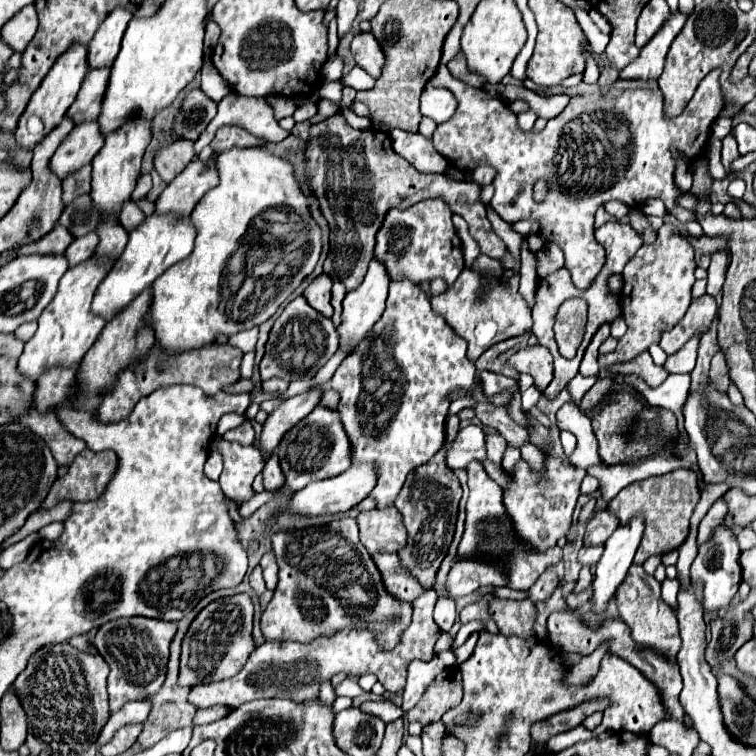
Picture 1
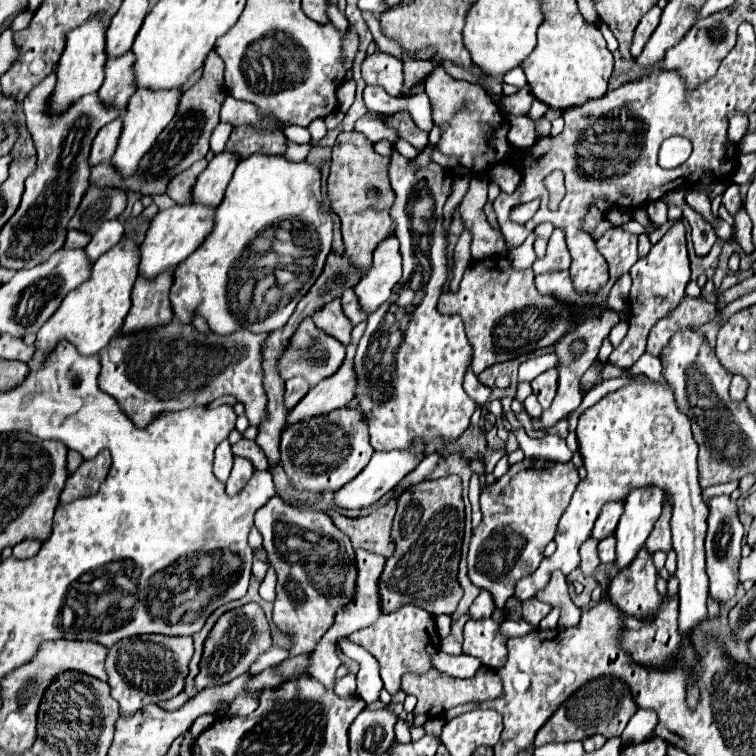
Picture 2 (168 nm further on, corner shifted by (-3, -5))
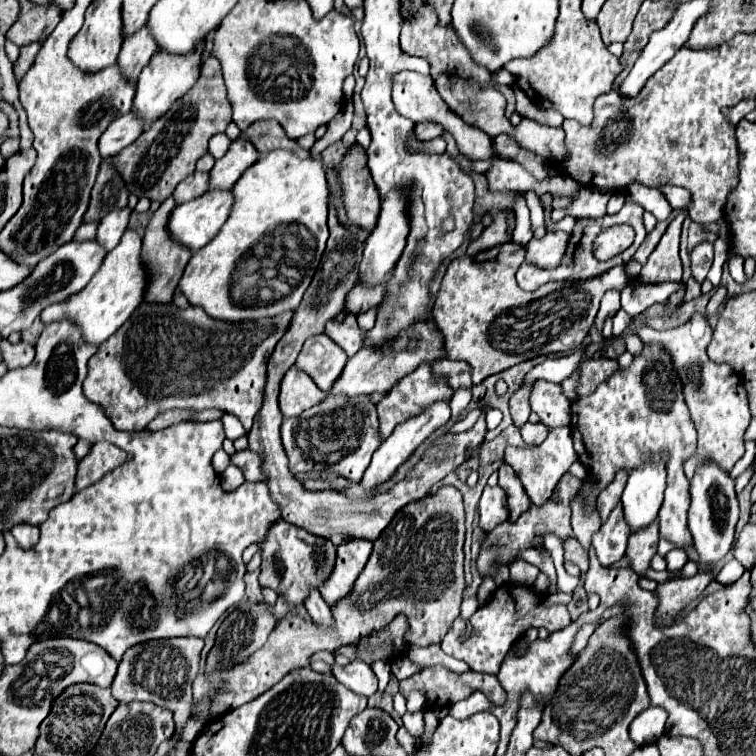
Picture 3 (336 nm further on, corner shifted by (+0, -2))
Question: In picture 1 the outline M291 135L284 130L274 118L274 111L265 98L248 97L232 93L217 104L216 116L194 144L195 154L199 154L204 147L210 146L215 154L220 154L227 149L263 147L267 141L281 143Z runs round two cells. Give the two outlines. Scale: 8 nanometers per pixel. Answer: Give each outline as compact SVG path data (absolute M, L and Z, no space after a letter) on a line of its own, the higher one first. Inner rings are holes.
M232 93L217 104L216 116L194 144L195 154L210 145L218 129L238 125L251 135L270 143L281 143L291 135L274 118L274 111L265 98L248 97Z
M226 125L216 132L216 136L210 143L210 148L214 150L215 154L220 154L227 149L263 147L267 141L251 135L249 131L239 127L238 125Z

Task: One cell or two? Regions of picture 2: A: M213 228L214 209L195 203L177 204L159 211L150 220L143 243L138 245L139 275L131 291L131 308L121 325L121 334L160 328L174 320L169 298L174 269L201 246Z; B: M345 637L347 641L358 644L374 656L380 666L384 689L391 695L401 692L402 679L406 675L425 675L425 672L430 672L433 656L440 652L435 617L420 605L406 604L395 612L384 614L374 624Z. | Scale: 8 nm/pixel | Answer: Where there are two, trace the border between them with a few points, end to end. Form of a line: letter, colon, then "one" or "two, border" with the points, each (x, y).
A: two, border (173, 269), (169, 268), (162, 271), (151, 279), (139, 275)
B: one

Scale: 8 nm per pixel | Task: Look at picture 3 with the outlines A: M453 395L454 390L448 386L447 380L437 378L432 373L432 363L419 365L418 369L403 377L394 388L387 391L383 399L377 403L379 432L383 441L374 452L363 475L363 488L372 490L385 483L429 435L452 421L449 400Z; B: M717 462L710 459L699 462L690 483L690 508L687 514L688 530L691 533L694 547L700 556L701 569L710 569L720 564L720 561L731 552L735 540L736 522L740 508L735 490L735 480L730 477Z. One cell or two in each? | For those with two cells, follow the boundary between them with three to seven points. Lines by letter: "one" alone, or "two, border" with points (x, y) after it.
A: two, border (448, 401), (436, 400), (432, 402), (421, 411), (399, 423), (383, 440)
B: one

